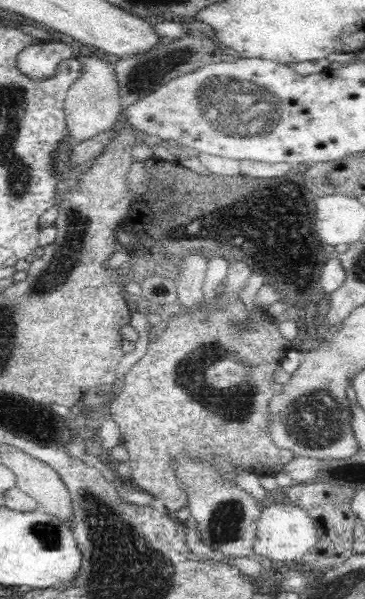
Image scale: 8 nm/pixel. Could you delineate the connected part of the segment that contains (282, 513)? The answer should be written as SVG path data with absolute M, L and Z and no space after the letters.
M283 497L277 504L262 506L263 510L257 519L258 531L254 544L254 557L267 557L270 560L295 563L306 555L318 541L317 528L311 520L310 514L300 505Z

